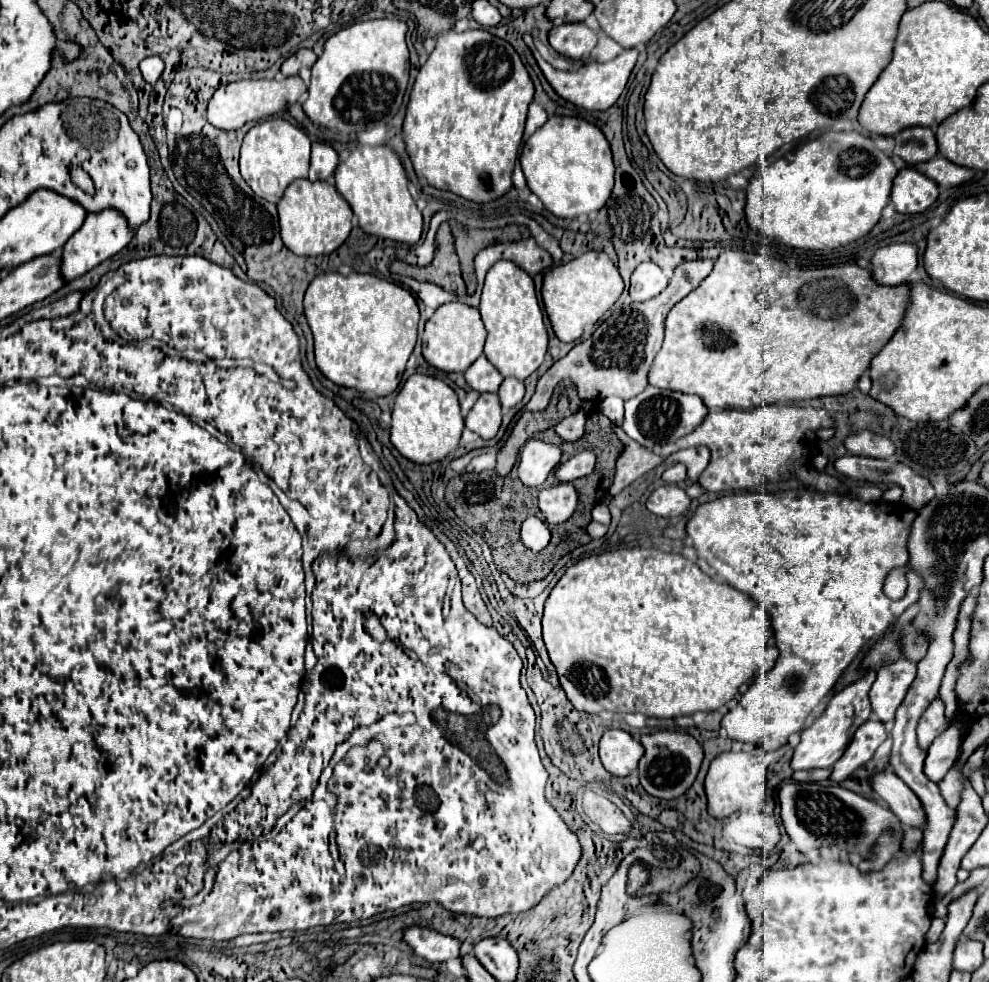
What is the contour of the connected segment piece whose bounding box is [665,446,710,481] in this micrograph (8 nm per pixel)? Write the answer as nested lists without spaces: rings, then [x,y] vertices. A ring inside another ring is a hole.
[[[705,446],[690,447],[690,449],[682,449],[678,453],[669,456],[665,464],[670,465],[680,461],[688,467],[688,479],[690,481],[696,481],[698,475],[706,469],[710,459],[710,450]]]

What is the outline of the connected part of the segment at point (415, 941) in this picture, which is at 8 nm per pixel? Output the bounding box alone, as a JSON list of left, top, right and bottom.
[402,927,462,963]

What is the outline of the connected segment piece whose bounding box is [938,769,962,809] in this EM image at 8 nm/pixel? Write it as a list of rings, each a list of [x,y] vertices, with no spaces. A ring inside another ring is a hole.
[[[950,769],[950,773],[946,775],[946,779],[944,779],[944,781],[940,781],[940,785],[938,785],[938,787],[940,787],[940,793],[942,793],[942,797],[944,797],[946,805],[954,809],[954,807],[958,805],[960,789],[962,789],[960,779],[958,779],[956,771],[954,771],[954,769]]]

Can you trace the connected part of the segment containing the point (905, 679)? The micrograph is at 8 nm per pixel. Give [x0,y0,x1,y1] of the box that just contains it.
[870,659,916,721]

